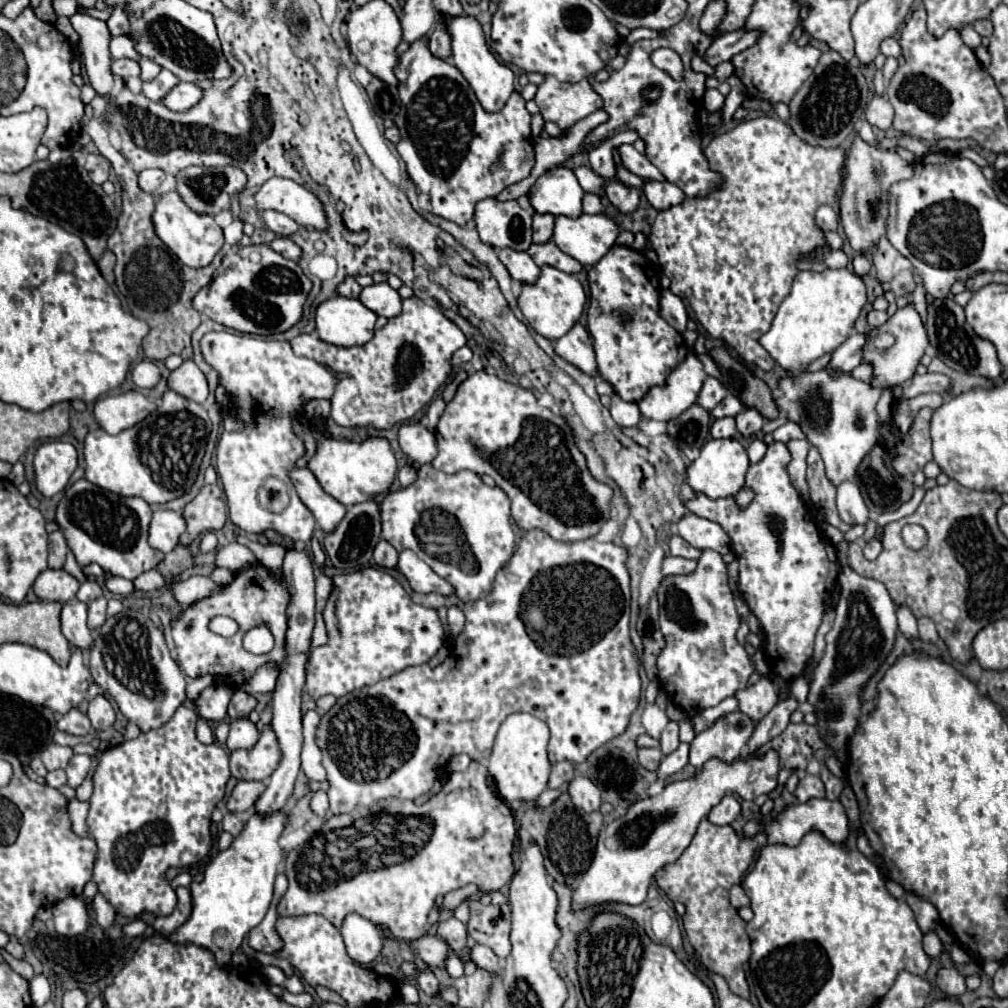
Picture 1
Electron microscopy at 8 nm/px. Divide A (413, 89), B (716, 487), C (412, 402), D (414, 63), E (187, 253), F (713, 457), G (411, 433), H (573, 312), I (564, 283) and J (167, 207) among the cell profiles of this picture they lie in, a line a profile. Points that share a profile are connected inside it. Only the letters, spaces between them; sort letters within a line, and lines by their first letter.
A D
B F
C
E J
G
H I

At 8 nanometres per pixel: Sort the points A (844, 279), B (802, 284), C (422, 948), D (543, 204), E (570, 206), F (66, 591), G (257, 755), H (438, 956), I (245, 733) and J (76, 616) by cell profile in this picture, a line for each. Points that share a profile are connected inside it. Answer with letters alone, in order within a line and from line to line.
A B
C H
D E
F
G
I
J

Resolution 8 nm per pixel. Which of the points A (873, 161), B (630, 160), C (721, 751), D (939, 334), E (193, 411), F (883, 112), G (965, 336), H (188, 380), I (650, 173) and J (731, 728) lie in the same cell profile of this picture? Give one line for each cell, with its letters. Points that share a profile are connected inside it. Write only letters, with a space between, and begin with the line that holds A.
A
B I
C J
D G
E
F
H

